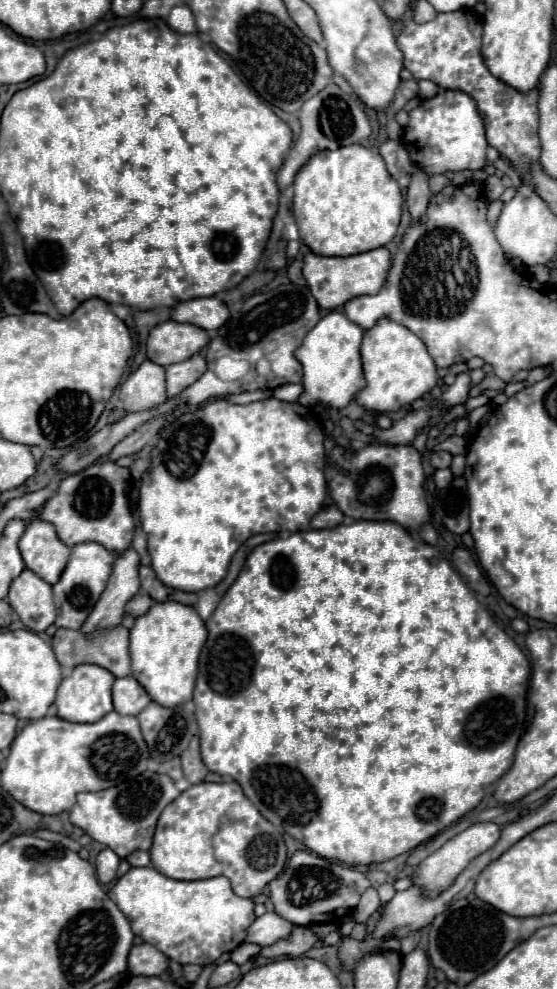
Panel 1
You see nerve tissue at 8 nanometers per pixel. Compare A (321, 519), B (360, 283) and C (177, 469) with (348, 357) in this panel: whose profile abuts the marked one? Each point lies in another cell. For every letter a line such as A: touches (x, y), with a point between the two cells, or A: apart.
A: apart
B: touches (332, 309)
C: touches (304, 405)

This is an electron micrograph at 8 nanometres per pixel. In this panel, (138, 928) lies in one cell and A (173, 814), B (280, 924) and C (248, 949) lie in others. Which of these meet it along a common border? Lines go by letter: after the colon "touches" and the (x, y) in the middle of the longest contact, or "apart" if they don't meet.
A: touches (204, 879)
B: touches (249, 927)
C: touches (237, 946)

